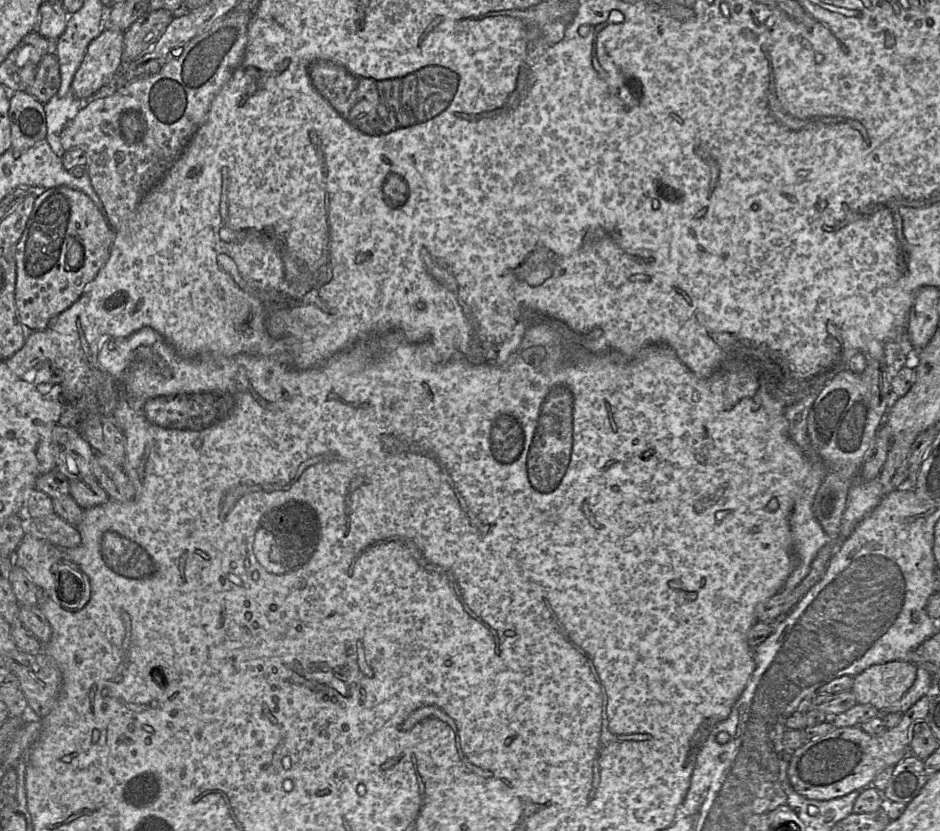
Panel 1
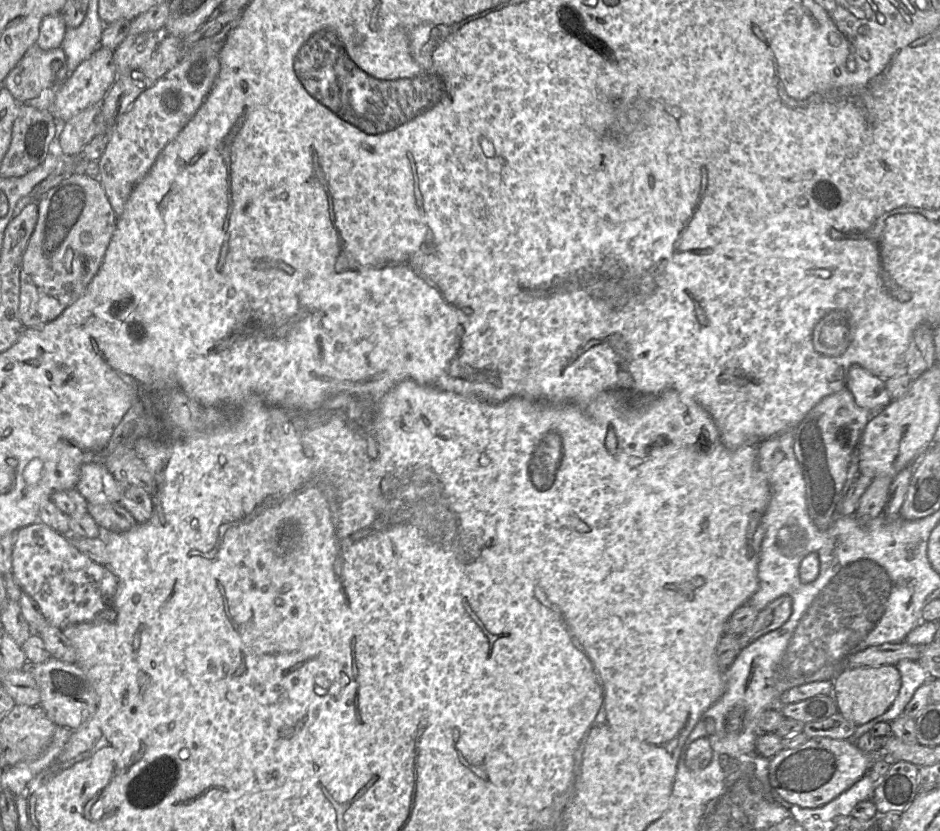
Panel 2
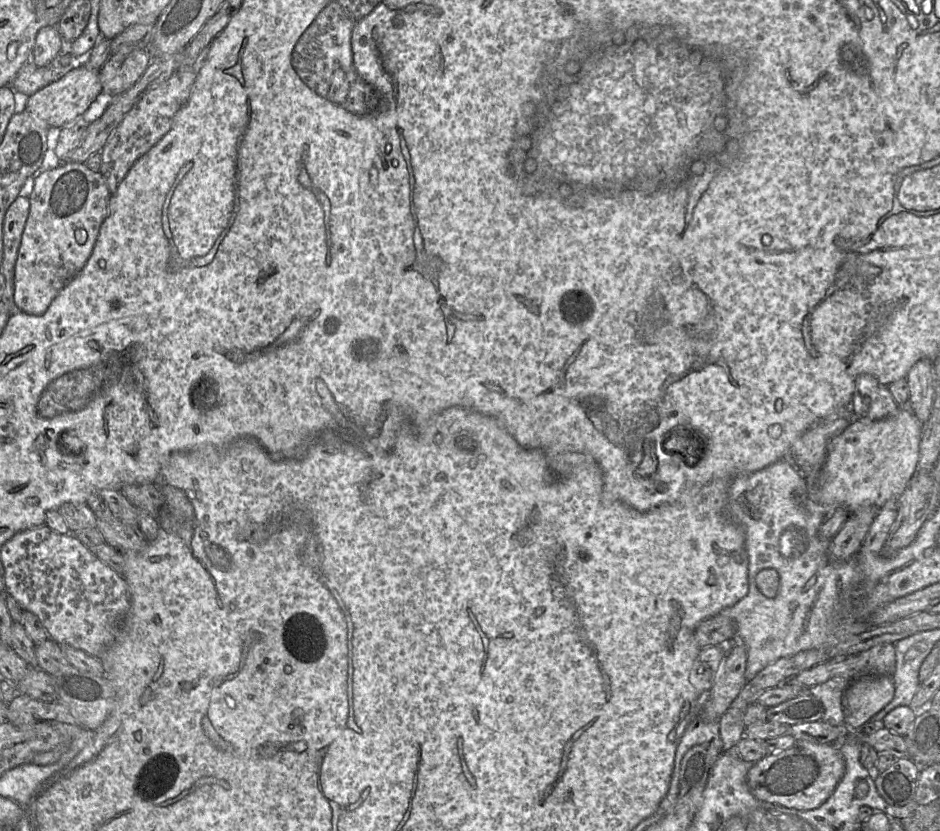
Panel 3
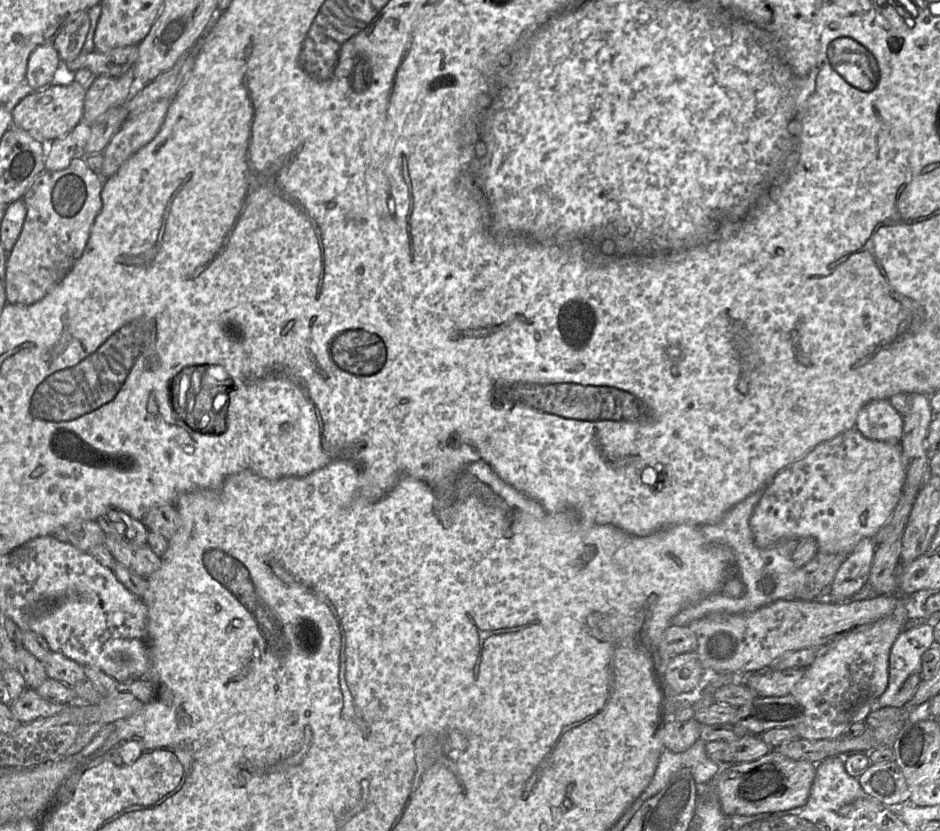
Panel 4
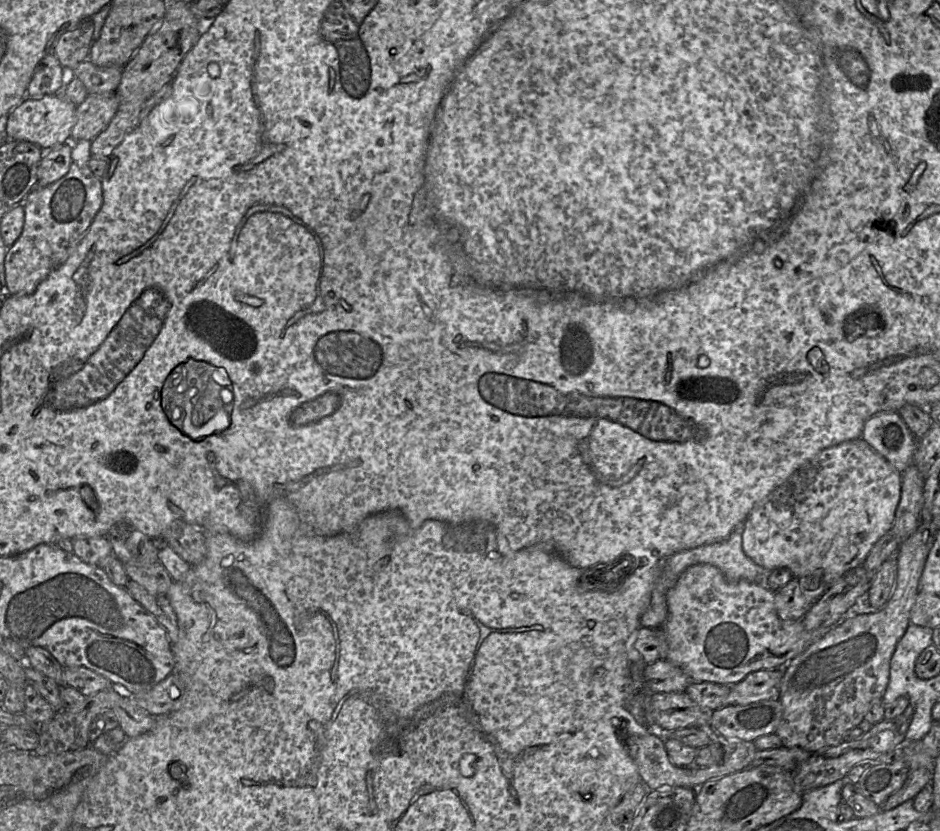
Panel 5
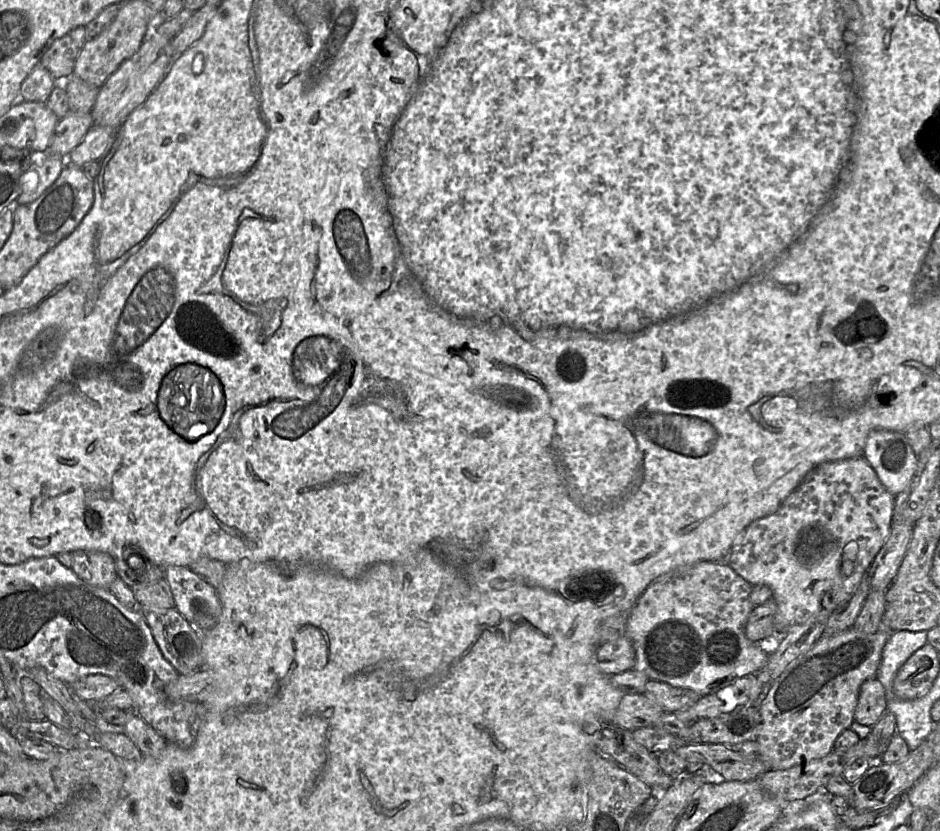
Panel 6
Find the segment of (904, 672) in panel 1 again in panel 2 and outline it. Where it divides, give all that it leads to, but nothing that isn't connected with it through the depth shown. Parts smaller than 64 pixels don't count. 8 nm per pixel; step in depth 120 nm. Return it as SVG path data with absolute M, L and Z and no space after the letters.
M895 665L844 669L834 678L838 711L856 726L886 711L896 699L900 688L901 675Z

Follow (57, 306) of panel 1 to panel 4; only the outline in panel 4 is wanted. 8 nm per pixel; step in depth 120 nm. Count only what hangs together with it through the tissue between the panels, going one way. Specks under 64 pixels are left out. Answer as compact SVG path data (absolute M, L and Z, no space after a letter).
M75 156L64 170L45 169L34 179L23 196L27 214L22 231L7 257L7 303L31 305L40 301L74 267L102 209L103 183L102 176L95 174L81 156Z

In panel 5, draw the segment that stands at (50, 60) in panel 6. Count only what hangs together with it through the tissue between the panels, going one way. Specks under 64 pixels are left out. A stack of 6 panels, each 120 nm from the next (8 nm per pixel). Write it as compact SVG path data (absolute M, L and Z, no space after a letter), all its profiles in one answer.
M86 19L57 38L51 52L58 59L63 69L73 69L88 58L92 33L93 23L91 19Z

